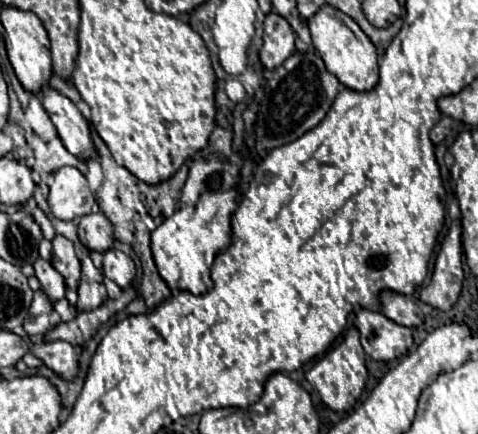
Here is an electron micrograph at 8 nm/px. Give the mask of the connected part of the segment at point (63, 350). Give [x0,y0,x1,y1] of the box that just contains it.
[31,340,77,378]

